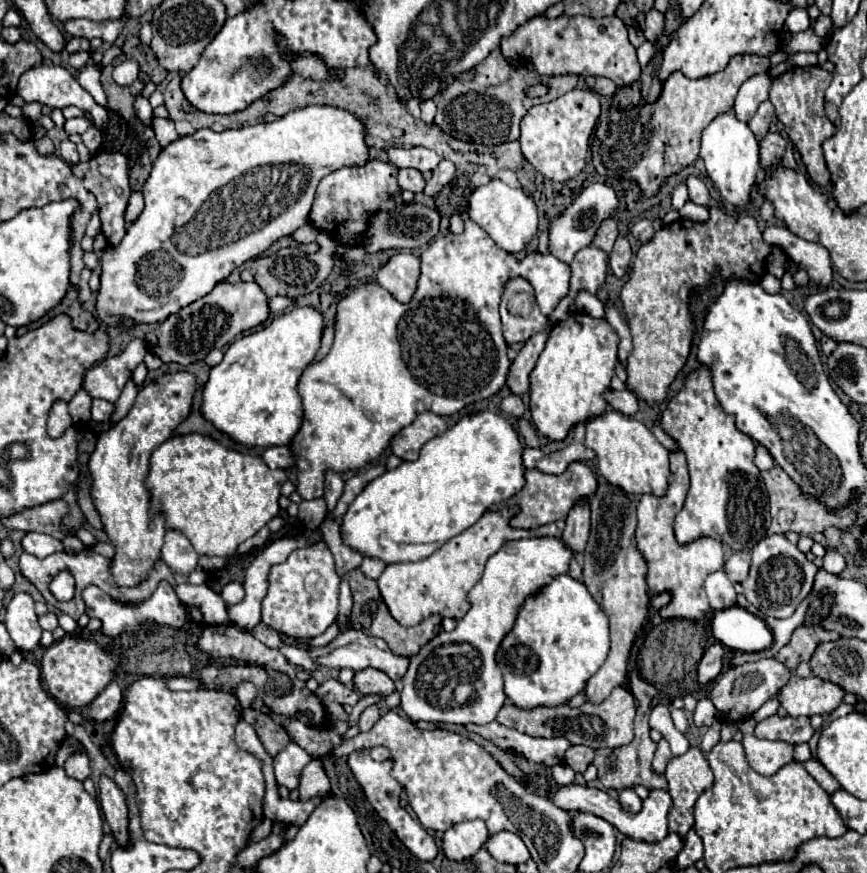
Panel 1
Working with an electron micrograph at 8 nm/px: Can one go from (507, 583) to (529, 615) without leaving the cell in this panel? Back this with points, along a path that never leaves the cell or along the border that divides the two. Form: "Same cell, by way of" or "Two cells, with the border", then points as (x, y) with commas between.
Two cells, with the border (508, 633), (514, 628), (515, 617), (518, 617), (523, 601), (526, 601), (527, 597), (534, 597), (537, 593), (542, 593), (544, 588)

